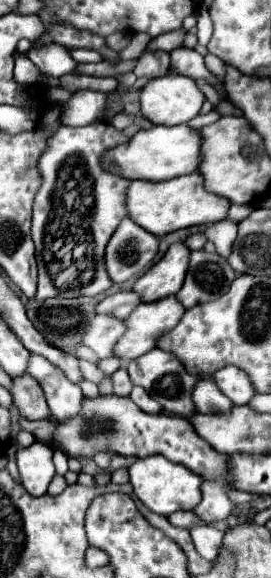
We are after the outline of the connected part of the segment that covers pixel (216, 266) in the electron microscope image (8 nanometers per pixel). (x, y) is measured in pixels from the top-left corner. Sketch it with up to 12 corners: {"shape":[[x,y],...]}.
{"shape":[[193,251],[177,301],[193,305],[227,293],[235,271],[217,253]]}

